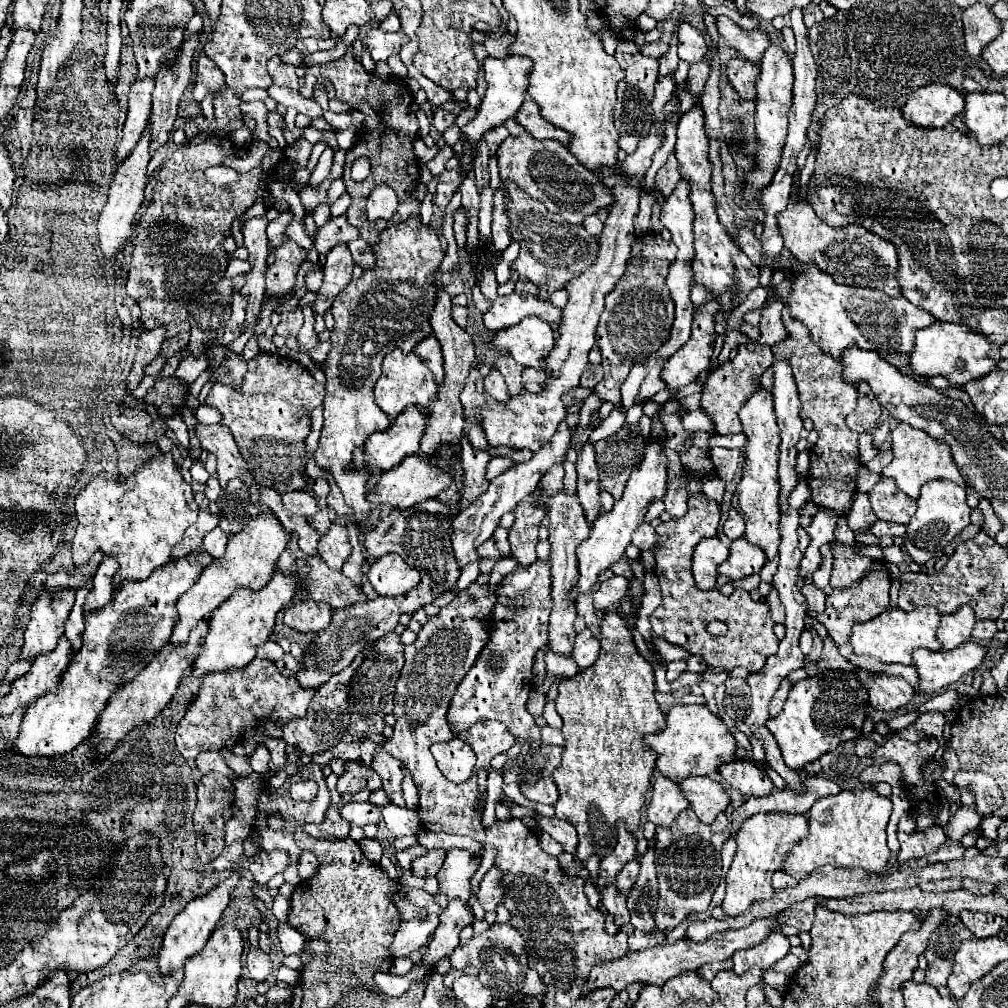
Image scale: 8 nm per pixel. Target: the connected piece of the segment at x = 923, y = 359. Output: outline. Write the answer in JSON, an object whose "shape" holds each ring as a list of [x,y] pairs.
{"shape":[[[935,322],[915,334],[915,348],[909,354],[909,366],[917,376],[943,376],[953,386],[963,386],[975,378],[985,376],[999,360],[999,346],[989,342],[981,332],[953,322]]]}

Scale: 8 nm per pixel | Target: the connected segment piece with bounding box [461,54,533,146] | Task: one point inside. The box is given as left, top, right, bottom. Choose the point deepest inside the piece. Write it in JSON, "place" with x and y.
{"place":[507,78]}

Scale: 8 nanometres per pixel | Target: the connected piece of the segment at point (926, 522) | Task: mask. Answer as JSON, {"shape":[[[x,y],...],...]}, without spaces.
{"shape":[[[931,480],[921,488],[921,496],[917,500],[919,508],[907,524],[905,540],[915,544],[921,550],[931,552],[933,556],[941,556],[943,548],[953,542],[953,538],[969,526],[969,506],[965,502],[965,488],[957,486],[949,480]]]}

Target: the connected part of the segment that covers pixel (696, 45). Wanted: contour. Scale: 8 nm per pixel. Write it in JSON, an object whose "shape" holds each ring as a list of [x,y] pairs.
{"shape":[[[689,22],[679,24],[679,58],[693,64],[707,54],[703,32]]]}

